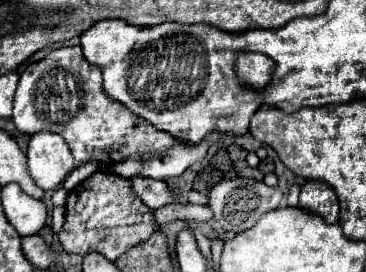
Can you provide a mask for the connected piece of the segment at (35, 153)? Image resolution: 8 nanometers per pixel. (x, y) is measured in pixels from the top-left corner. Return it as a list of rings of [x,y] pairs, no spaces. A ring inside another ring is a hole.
[[[34,134],[26,156],[30,176],[42,190],[56,190],[74,168],[72,152],[58,134]]]

